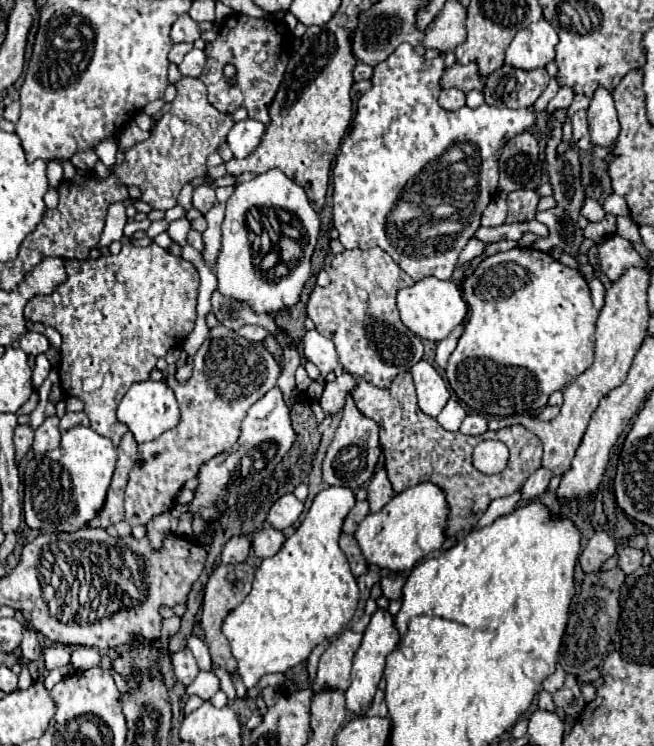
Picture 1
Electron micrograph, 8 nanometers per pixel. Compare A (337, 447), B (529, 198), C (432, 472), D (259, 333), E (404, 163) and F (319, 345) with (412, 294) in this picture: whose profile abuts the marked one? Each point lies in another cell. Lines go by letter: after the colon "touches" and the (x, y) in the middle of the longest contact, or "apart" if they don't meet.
A: apart
B: apart
C: apart
D: apart
E: touches (432, 276)
F: apart

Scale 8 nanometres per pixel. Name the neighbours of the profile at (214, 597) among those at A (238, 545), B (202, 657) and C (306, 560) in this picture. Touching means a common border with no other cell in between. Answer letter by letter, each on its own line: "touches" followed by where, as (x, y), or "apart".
A: touches (234, 563)
B: touches (208, 650)
C: touches (227, 614)

